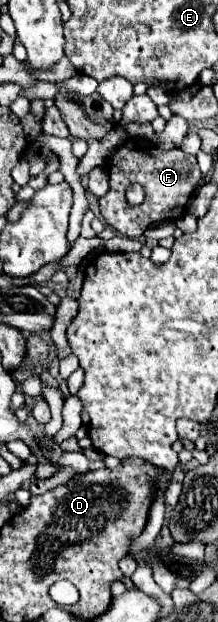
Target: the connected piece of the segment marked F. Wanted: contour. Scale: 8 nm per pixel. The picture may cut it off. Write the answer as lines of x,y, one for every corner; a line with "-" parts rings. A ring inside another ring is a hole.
127,138
109,158
107,172
109,172
109,192
103,198
99,198
99,208
107,224
127,238
139,238
145,232
145,228
149,228
155,222
181,218
191,194
197,188
197,182
201,180
195,156
185,154
181,148
161,150
153,146
153,142
143,138
-
135,182
143,184
145,202
137,208
131,208
127,206
123,192
127,190
127,184

